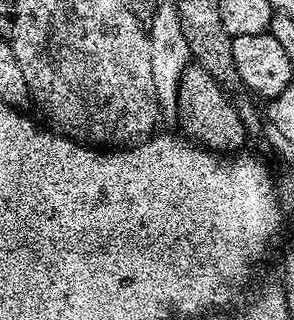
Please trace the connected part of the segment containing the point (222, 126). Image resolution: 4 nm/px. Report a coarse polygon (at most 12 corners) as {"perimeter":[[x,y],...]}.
{"perimeter":[[197,65],[178,90],[177,122],[207,151],[248,136],[230,98]]}

